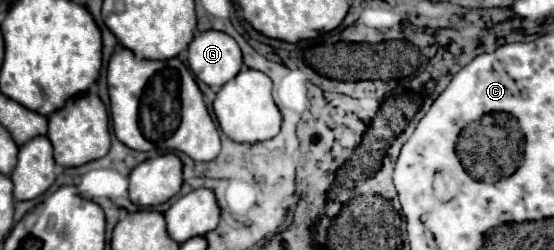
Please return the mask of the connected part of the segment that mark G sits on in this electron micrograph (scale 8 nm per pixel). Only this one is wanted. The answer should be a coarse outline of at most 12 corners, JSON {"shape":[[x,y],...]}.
{"shape":[[197,32],[189,68],[211,88],[233,80],[241,50],[225,32]]}

